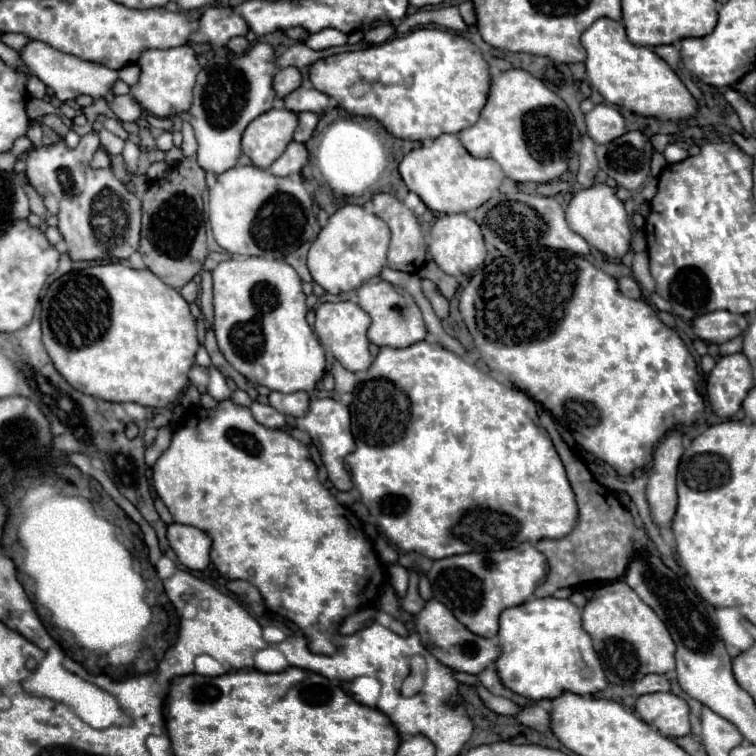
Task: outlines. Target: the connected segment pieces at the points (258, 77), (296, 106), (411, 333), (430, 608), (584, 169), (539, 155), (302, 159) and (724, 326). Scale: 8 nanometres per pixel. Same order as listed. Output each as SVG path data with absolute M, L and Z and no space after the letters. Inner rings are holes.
M258 42L242 56L222 52L220 56L210 58L198 74L198 82L194 86L194 102L190 108L190 122L198 142L196 156L202 170L220 176L228 168L238 166L242 156L240 142L244 128L256 116L268 112L276 104L276 94L272 90L272 52L272 46L264 42Z
M298 88L292 94L284 98L284 108L292 110L296 114L300 112L316 112L322 114L330 104L330 96L324 92L318 92L314 88Z
M366 282L358 288L358 306L366 310L372 318L368 328L368 340L376 346L390 346L390 348L406 348L426 338L426 326L422 320L420 308L410 302L400 290L396 290L390 282Z
M430 600L424 610L416 616L416 632L422 636L422 642L426 644L426 648L446 666L450 666L456 672L466 672L466 674L480 674L482 670L486 670L486 666L494 664L500 656L500 646L496 644L496 640L490 638L482 638L472 634L468 628L464 628L454 616L452 612L440 604L438 600Z
M584 136L582 138L582 150L580 150L580 170L578 170L578 184L584 186L584 188L590 188L594 184L594 178L596 178L596 172L598 172L598 164L596 164L596 144Z
M508 70L492 78L488 102L480 120L458 134L464 148L476 158L492 158L514 182L544 184L568 170L572 114L568 104L542 80L526 70Z
M290 142L286 152L270 166L270 172L274 176L290 176L302 172L302 168L308 164L308 150L304 144Z
M708 312L704 316L698 316L694 320L694 332L714 344L724 344L736 336L740 336L748 328L748 318L742 314L732 314L732 312Z

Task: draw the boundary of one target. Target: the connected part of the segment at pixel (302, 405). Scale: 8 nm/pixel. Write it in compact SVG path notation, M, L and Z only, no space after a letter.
M270 392L268 402L272 408L276 408L282 414L288 416L304 416L308 412L308 402L310 396L306 392L292 392L292 394L282 394L282 392Z

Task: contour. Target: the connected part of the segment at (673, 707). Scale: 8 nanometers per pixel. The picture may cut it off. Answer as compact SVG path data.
M672 692L644 694L636 700L636 714L658 728L668 738L680 738L690 734L690 708L688 702Z

